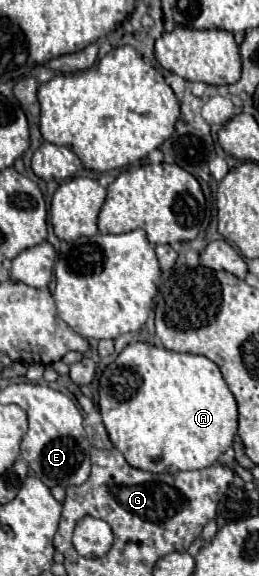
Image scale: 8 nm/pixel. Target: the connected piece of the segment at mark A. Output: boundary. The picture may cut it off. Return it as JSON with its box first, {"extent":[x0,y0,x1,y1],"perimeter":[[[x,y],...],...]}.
{"extent":[100,342,238,472],"perimeter":[[[132,342],[128,344],[116,358],[116,362],[112,362],[100,376],[100,414],[104,420],[104,426],[108,430],[108,436],[112,440],[112,444],[124,454],[124,458],[128,460],[128,464],[132,464],[134,468],[146,470],[146,472],[180,472],[180,470],[196,470],[196,468],[208,468],[212,466],[234,442],[236,436],[236,428],[238,428],[238,410],[236,410],[236,400],[228,388],[228,384],[222,378],[220,368],[208,360],[206,356],[196,356],[196,354],[180,354],[180,352],[172,352],[166,348],[158,348],[154,344],[146,344],[146,342]]]}

